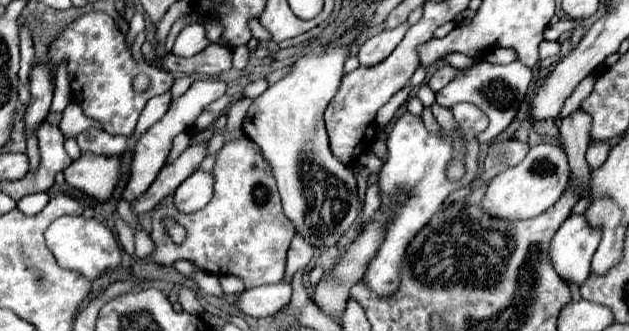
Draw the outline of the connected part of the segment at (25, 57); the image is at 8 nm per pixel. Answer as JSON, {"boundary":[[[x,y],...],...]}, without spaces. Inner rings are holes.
{"boundary":[[[21,24],[19,36],[21,36],[19,82],[27,84],[29,82],[29,72],[31,72],[31,66],[33,66],[33,58],[35,58],[35,48],[33,48],[33,38],[31,38],[31,32],[29,32],[29,24]]]}

